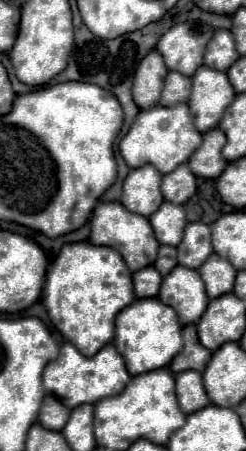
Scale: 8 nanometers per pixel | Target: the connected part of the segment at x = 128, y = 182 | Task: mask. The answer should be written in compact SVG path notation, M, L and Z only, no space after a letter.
M153 165L133 169L123 183L121 203L133 213L149 217L163 203L159 187L161 187L161 173Z

